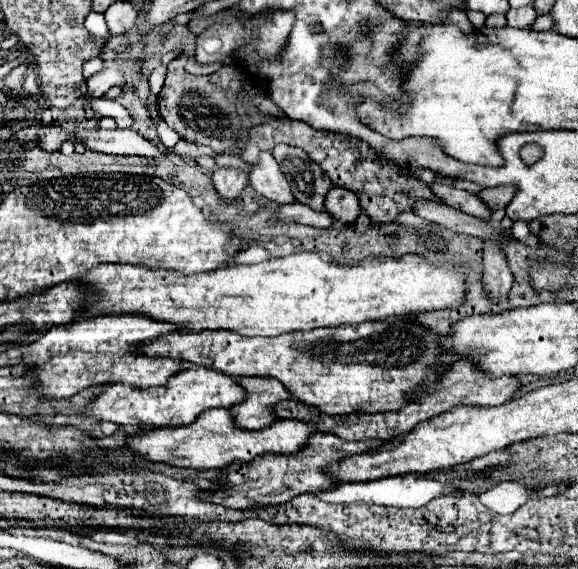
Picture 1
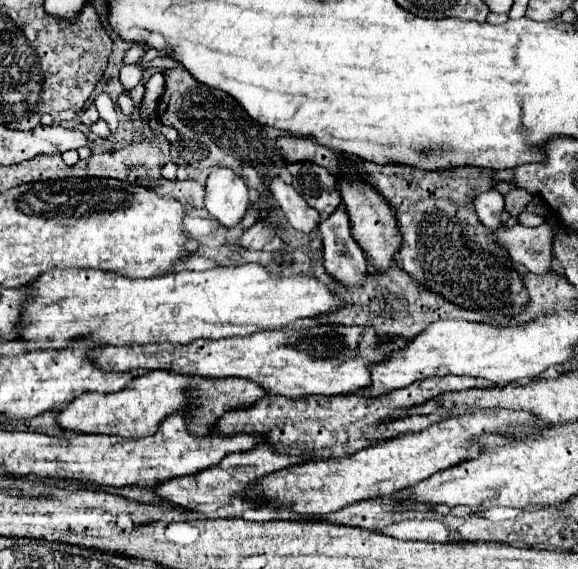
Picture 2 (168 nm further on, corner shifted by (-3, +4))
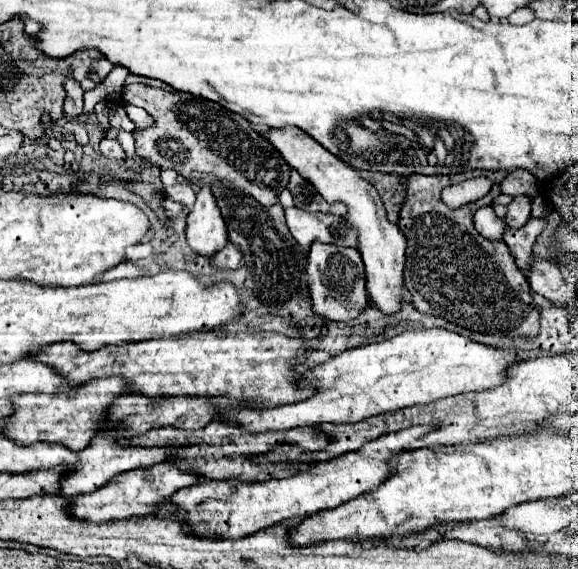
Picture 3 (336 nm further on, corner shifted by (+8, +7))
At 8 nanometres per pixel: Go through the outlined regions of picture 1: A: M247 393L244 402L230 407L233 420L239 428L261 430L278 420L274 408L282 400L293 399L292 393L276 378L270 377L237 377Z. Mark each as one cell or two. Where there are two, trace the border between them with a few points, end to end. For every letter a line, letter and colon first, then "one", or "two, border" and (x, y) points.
A: one

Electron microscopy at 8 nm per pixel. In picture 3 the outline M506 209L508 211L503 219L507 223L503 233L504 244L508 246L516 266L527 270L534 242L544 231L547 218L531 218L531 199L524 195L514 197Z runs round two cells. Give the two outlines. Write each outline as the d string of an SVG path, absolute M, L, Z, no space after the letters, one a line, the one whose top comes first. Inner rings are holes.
M524 195L514 197L506 209L508 211L506 211L506 216L503 220L507 223L507 226L523 227L531 218L531 199Z
M530 218L523 227L505 228L503 233L504 244L508 246L516 266L521 270L527 270L529 259L533 254L534 242L544 231L547 224L547 218Z

